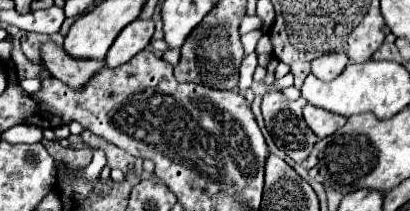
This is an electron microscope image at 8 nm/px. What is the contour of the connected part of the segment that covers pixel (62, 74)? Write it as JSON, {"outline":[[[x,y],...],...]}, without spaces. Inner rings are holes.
{"outline":[[[44,43],[40,47],[40,61],[52,77],[68,83],[70,87],[84,87],[92,75],[104,67],[102,61],[74,59],[72,55],[66,55],[64,47],[56,43]]]}

